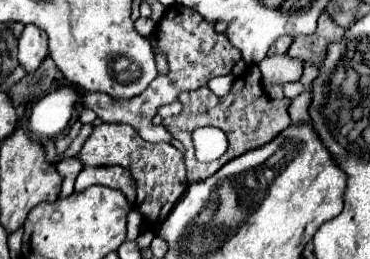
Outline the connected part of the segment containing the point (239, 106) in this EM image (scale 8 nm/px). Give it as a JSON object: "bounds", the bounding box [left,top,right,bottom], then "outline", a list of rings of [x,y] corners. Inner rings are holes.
{"bounds":[162,65,292,183],"outline":[[[252,65],[244,75],[240,75],[240,79],[234,81],[230,93],[224,95],[224,97],[214,95],[208,87],[200,87],[196,91],[184,91],[184,93],[180,93],[178,101],[184,107],[182,113],[176,115],[176,117],[166,117],[162,121],[162,125],[174,135],[174,139],[178,139],[184,145],[184,159],[186,159],[188,179],[194,181],[194,183],[208,179],[210,175],[214,175],[222,165],[226,165],[234,157],[240,157],[240,155],[248,153],[250,149],[266,145],[282,129],[286,129],[292,123],[290,115],[288,115],[290,101],[272,101],[264,93],[262,81],[260,81],[260,71],[258,71],[256,65]],[[204,125],[220,127],[226,133],[226,137],[228,137],[228,151],[220,159],[216,159],[212,163],[198,163],[198,159],[194,157],[194,153],[188,151],[188,139],[190,139],[190,135],[194,133],[196,127],[204,127]]]}

